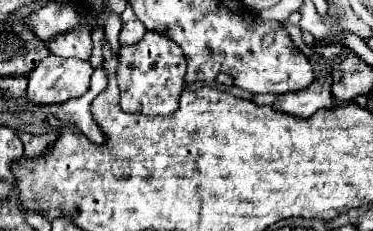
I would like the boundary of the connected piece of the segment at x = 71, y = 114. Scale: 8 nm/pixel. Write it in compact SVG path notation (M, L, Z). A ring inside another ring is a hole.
M98 67L92 75L90 89L86 91L86 95L58 105L58 113L56 113L56 119L60 123L66 123L66 125L70 123L74 129L78 129L84 137L88 137L96 145L104 143L104 133L100 131L100 125L94 121L94 117L90 113L90 105L92 105L94 97L100 93L100 89L102 89L100 85L106 85L104 79L106 79L106 75L104 75L102 67Z

